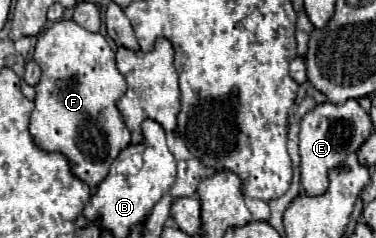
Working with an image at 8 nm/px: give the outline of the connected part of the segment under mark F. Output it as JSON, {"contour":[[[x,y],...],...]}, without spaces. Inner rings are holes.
{"contour":[[[58,20],[38,36],[34,60],[42,68],[42,80],[36,84],[36,108],[30,118],[30,134],[38,148],[46,152],[60,152],[68,158],[74,176],[86,182],[92,190],[108,176],[116,156],[130,144],[130,130],[126,128],[116,100],[126,92],[126,80],[114,62],[114,50],[102,34],[94,34],[78,26],[74,20]]]}

